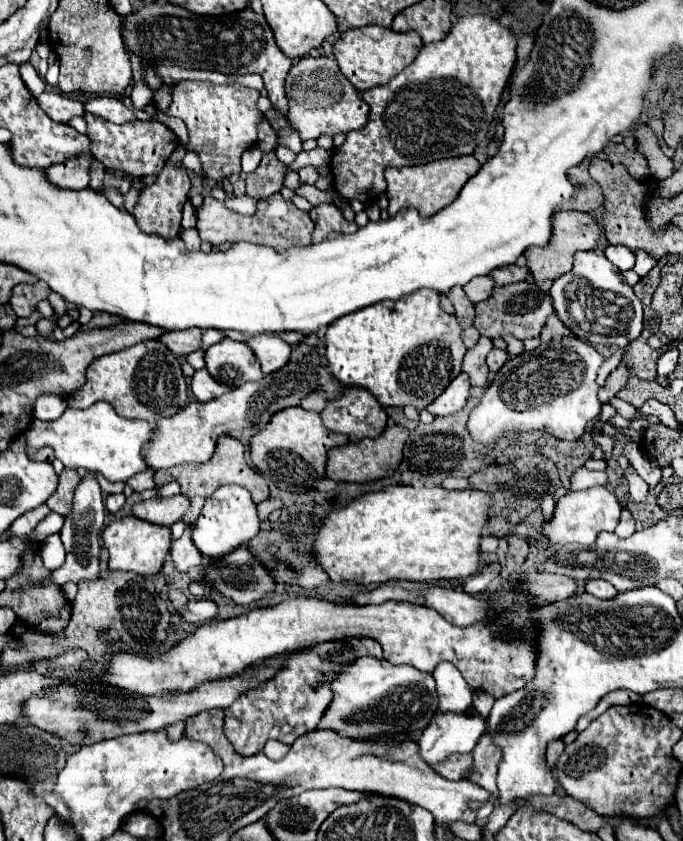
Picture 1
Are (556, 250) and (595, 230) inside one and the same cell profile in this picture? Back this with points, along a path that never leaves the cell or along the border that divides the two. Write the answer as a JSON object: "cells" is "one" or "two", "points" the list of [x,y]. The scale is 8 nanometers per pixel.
{"cells":"one","points":[[584,242]]}

